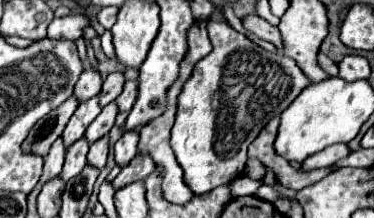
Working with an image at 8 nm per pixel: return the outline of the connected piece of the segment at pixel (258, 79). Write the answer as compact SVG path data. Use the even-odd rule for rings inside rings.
M207 20L207 30L213 50L209 56L195 64L195 70L179 96L177 120L171 132L171 148L183 168L185 184L195 196L211 192L213 188L241 176L247 160L247 146L257 138L261 128L273 116L279 116L299 96L299 92L311 84L311 80L305 78L305 74L295 66L291 58L255 46L247 36L239 34L229 24Z

